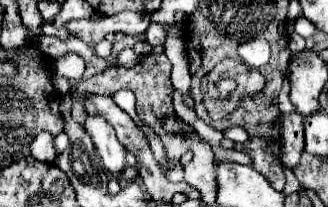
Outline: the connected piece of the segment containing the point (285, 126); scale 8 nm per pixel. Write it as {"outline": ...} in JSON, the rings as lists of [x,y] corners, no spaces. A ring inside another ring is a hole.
{"outline":[[[298,112],[280,116],[280,162],[288,168],[294,168],[300,162],[304,150],[304,126]]]}

